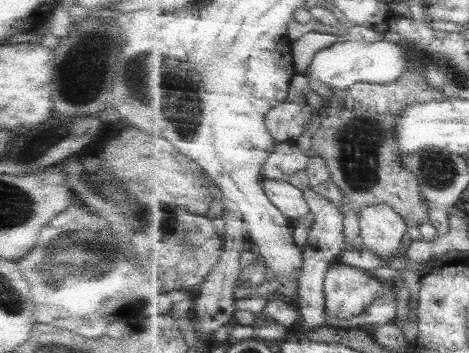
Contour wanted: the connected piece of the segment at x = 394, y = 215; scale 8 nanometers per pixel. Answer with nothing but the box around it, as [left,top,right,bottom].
[360,203,408,260]

